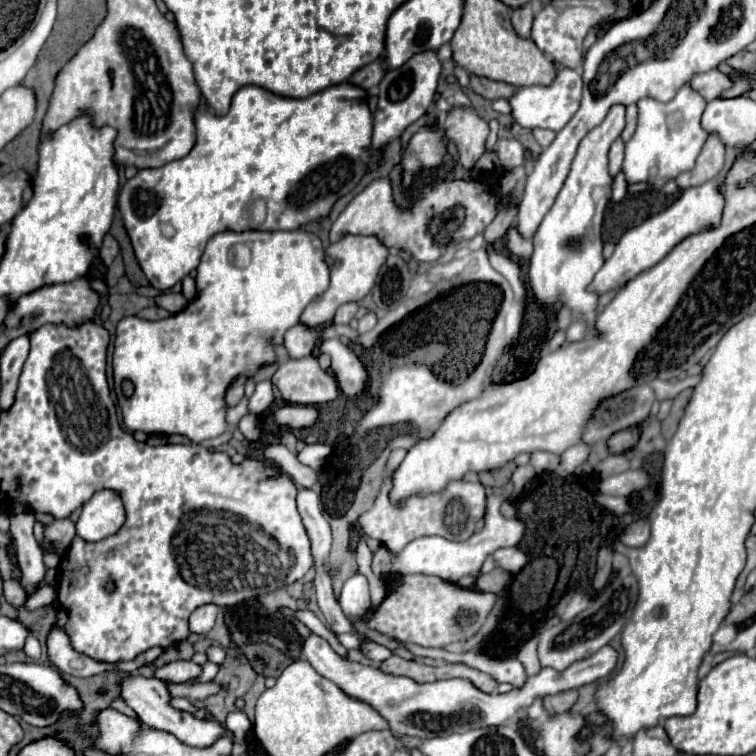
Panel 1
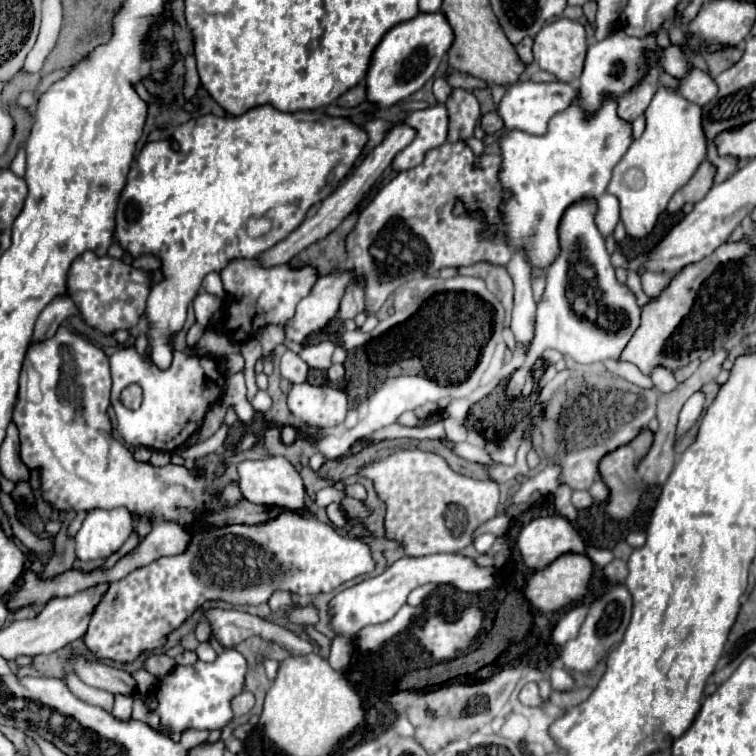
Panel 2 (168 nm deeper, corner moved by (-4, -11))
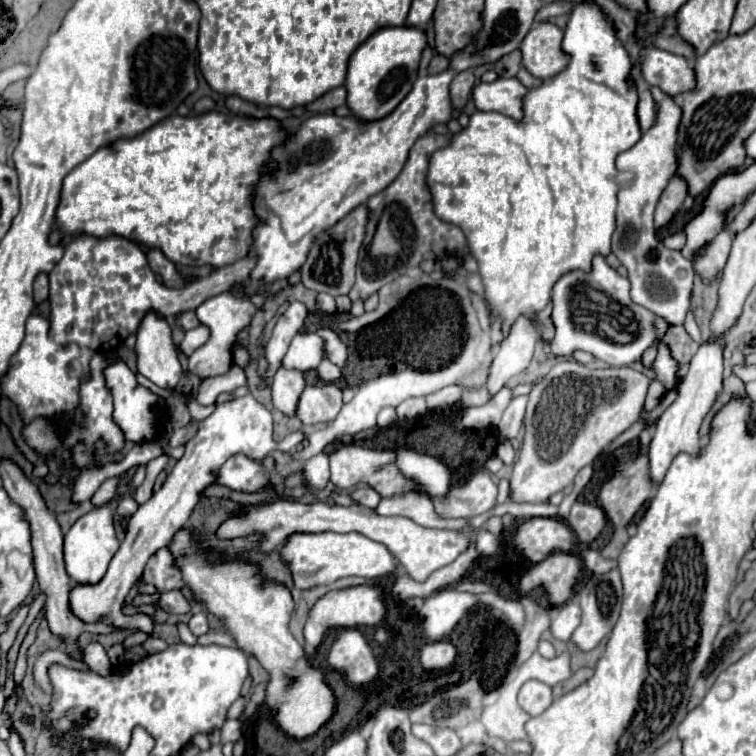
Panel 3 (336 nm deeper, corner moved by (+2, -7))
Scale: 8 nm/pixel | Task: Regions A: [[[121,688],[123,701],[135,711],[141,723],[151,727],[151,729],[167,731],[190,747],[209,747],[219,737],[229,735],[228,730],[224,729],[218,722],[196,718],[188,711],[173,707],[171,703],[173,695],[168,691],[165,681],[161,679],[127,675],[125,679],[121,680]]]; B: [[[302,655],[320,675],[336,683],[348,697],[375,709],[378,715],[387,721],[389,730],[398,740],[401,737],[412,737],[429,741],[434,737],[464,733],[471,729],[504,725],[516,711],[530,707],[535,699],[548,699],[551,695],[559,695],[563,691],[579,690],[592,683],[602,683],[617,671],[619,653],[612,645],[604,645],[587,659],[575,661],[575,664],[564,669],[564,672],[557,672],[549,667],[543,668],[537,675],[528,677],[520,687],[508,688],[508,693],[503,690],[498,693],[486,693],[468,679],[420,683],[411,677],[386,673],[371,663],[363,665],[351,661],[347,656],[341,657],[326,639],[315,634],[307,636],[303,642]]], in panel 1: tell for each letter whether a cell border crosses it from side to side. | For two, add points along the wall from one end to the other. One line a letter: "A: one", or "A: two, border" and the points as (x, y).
A: one
B: one

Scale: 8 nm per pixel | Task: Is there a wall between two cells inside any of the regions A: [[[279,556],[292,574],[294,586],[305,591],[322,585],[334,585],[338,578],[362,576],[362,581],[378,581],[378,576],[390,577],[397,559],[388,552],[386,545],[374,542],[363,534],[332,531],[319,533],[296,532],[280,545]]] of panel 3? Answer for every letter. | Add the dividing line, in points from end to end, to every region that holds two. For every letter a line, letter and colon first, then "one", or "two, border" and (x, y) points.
A: one

